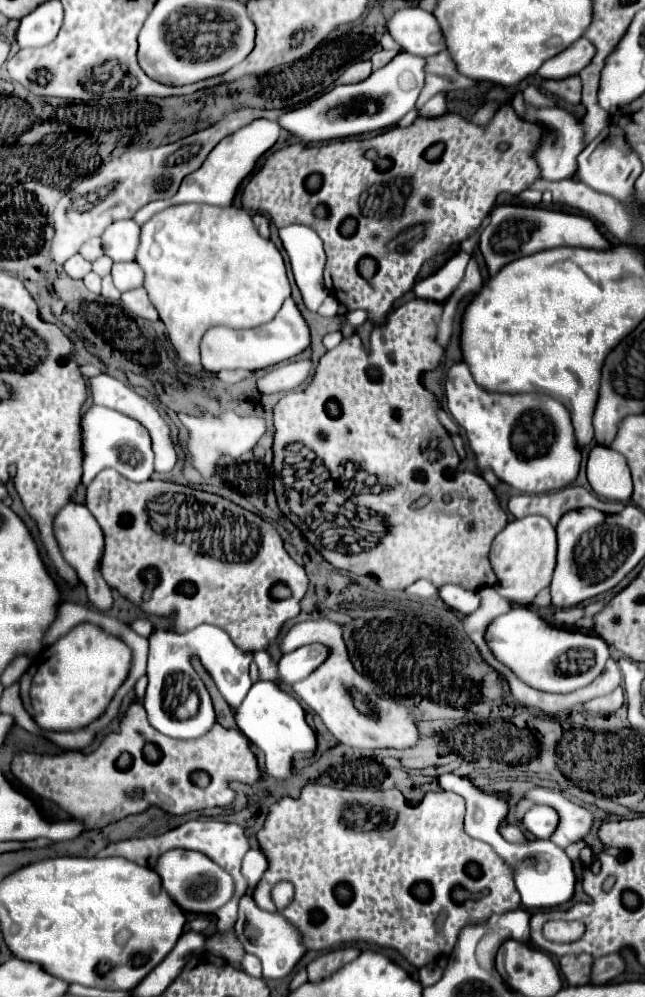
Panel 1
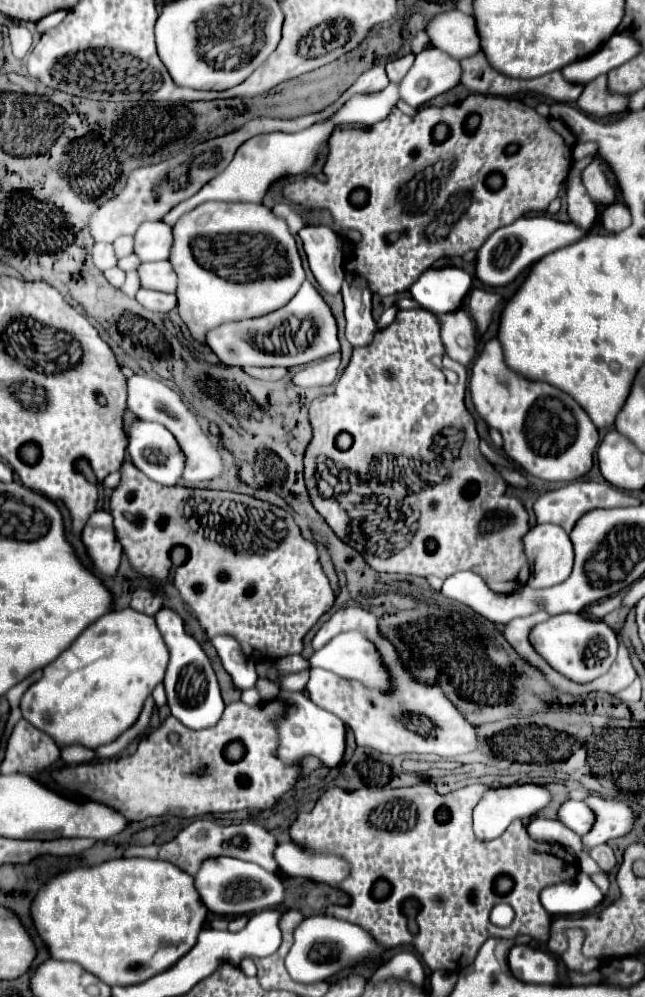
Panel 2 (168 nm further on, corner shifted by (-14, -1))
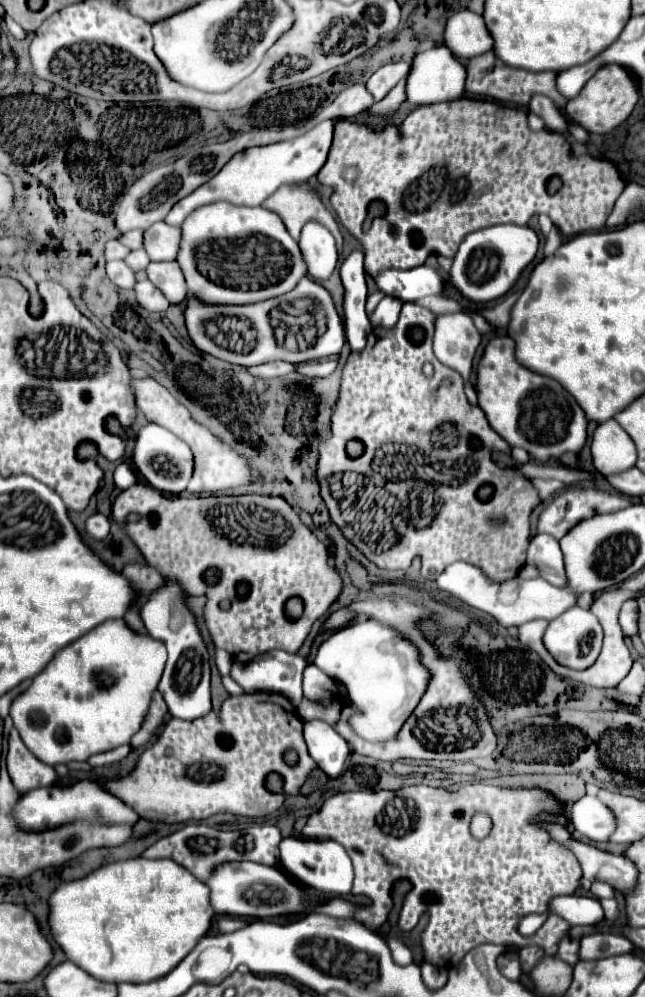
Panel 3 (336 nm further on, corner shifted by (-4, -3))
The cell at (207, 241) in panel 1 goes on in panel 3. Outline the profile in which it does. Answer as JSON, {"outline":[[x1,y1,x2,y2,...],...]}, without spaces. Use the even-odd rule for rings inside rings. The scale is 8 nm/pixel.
{"outline":[[214,202,214,204,208,204,208,206,200,206,196,208,184,222,182,222,182,240,180,240,180,254,176,258,176,262,180,264,180,270,184,272,184,278,186,278,186,286,188,286,188,294,186,294,186,302,188,298,200,298,202,302,210,302,210,304,224,304,224,306,242,306,242,304,256,304,256,302,262,302,262,300,268,300,268,298,276,298,280,294,286,294,290,292,298,280,302,276,306,276,306,264,302,260,302,254,300,254,300,248,296,244,294,238,290,238,290,234,286,232,282,220,278,214,266,210,266,208,246,208,246,206,234,206,234,204,228,204,228,202]]}

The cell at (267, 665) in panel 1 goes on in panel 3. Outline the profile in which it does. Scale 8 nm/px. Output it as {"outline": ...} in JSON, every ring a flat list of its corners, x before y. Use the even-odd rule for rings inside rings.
{"outline":[[308,664,304,670,304,696,310,700,326,704,336,694,338,694,338,688,336,688,334,680,328,678,314,664]]}

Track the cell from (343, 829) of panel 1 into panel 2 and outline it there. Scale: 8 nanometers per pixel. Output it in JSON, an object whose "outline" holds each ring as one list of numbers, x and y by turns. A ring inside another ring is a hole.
{"outline":[[418,784,412,788,360,788,346,792,340,788,330,788,316,802,312,812,302,812,290,826,290,836,296,844,318,850,334,852,350,860,350,876,342,882,344,892,350,892,350,904,330,906,326,914,338,916,342,920,352,920,354,924,366,928,376,936,386,948,396,948,402,944,414,944,414,948,424,958,430,970,460,970,462,954,472,946,474,952,492,936,508,938,518,934,528,934,538,944,546,944,550,938,550,914,540,902,540,892,546,886,574,880,578,874,578,858,566,848,548,842,536,842,528,836,522,820,514,820,502,838,492,842,482,842,472,832,472,810,480,802,482,794,490,790,486,784,472,784,440,796,434,788],[446,804,450,808,450,818,446,822,436,820,436,810],[508,876,514,884,506,894,496,890,496,880],[506,902,514,908,516,916,508,928,498,928,490,922,490,910],[414,918,418,924,418,934,408,934,408,922]]}

